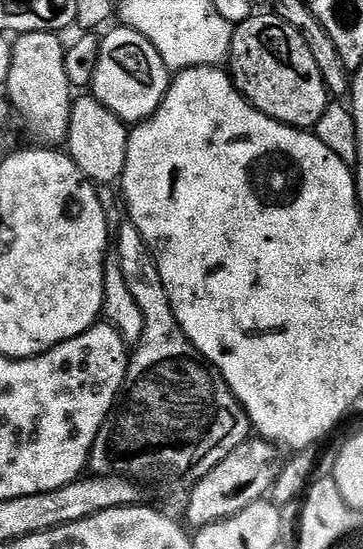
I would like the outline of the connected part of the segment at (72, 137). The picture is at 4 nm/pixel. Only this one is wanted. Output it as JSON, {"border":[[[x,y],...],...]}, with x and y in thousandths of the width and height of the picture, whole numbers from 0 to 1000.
{"border":[[[229,169],[196,189],[190,235],[179,255],[182,281],[223,308],[234,324],[264,337],[317,337],[336,328],[350,291],[353,226],[303,202],[259,171]]]}

